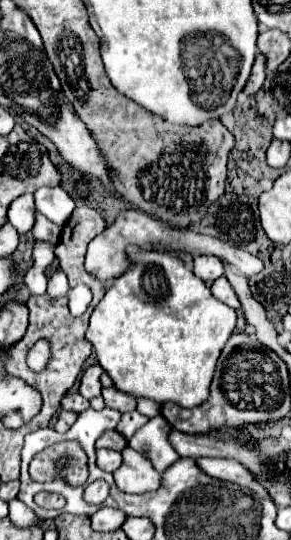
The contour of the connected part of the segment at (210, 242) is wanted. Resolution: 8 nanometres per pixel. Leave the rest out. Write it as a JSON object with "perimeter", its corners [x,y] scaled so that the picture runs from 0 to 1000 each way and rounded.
{"perimeter":[[[433,387],[433,391],[412,391],[392,417],[364,420],[357,431],[344,431],[337,439],[323,439],[323,446],[302,454],[302,469],[296,469],[296,502],[330,513],[337,520],[351,520],[357,531],[378,531],[385,528],[385,517],[405,513],[412,506],[426,506],[440,498],[440,483],[433,483],[433,454],[481,454],[481,457],[522,457],[536,450],[564,454],[564,457],[598,457],[598,461],[625,461],[625,465],[680,465],[680,469],[729,469],[756,480],[777,480],[790,491],[832,498],[832,509],[845,513],[866,513],[880,506],[893,506],[907,498],[900,483],[832,461],[811,461],[784,450],[770,450],[763,443],[735,443],[735,439],[715,439],[715,435],[687,435],[687,431],[667,431],[653,424],[625,428],[625,424],[591,424],[577,417],[564,417],[557,409],[543,406],[522,406],[515,398],[488,394],[488,391],[467,391],[467,387]]]}

